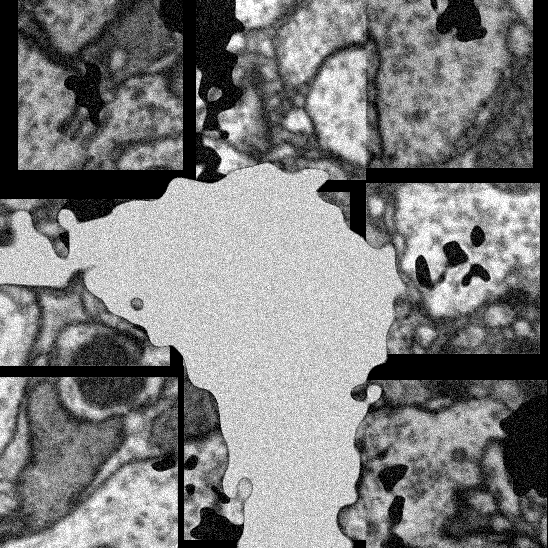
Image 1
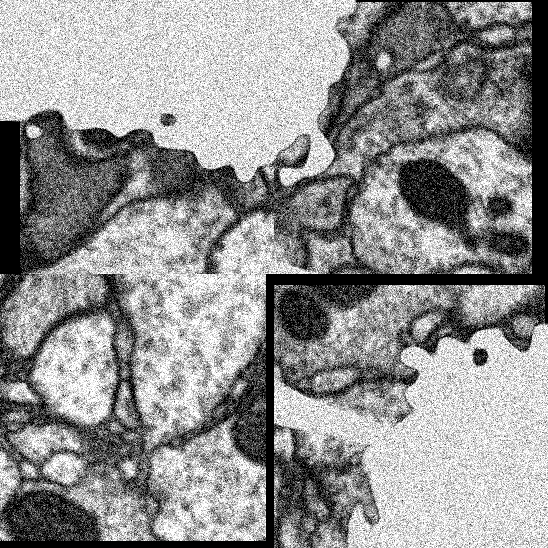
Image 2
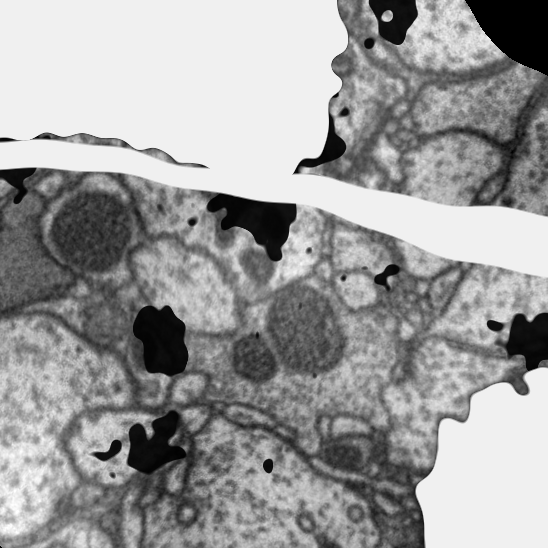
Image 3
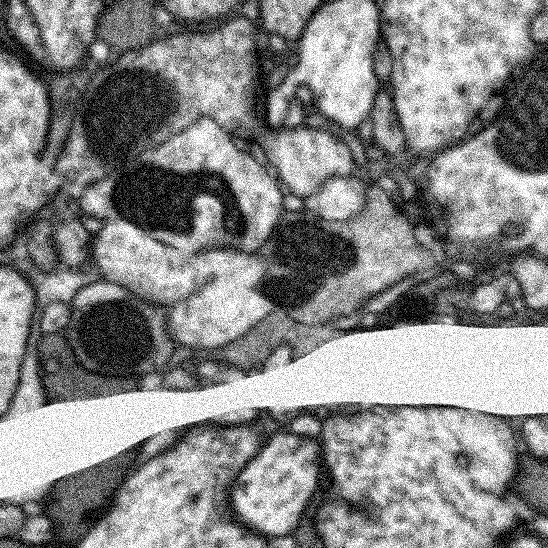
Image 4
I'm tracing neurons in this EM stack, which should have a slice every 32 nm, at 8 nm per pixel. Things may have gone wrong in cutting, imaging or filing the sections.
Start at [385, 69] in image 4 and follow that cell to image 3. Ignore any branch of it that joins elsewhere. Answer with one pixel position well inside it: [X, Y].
[496, 184]

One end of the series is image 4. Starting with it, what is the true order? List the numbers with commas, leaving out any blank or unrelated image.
4, 3, 2, 1

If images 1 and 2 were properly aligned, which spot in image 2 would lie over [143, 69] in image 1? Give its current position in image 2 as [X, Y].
[408, 69]

